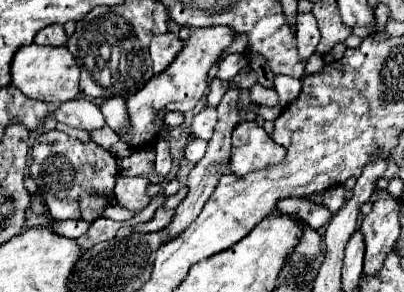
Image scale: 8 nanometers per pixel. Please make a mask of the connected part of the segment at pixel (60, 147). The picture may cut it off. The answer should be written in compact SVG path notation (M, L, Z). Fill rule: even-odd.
M54 129L42 133L32 147L30 175L36 179L38 193L42 193L42 199L48 205L48 213L54 219L78 219L80 217L78 199L80 193L84 191L94 189L104 193L106 197L114 197L114 181L116 181L114 173L118 173L114 155L96 145L94 141L82 143Z

